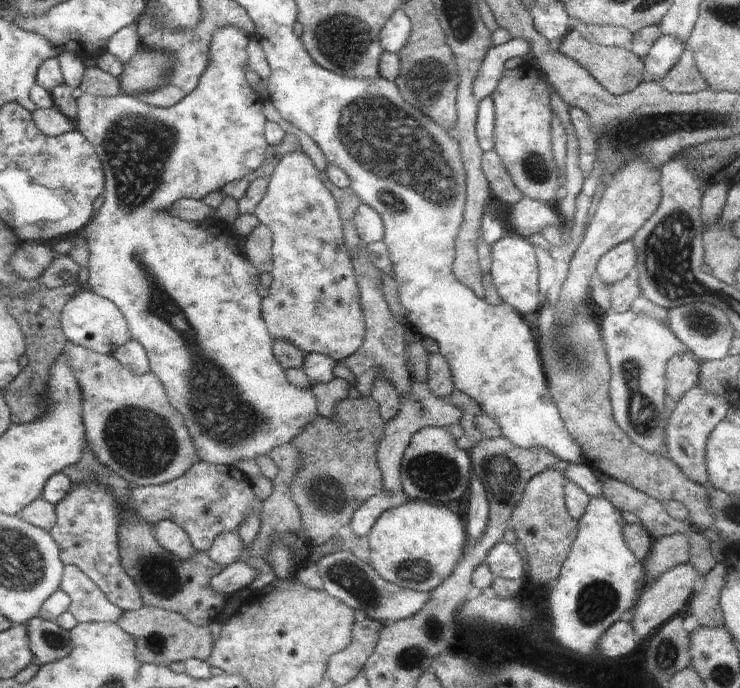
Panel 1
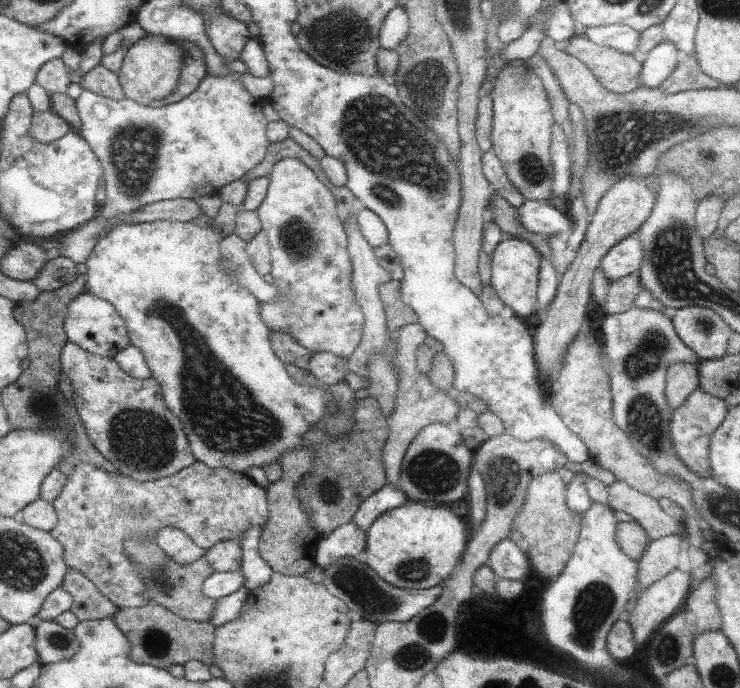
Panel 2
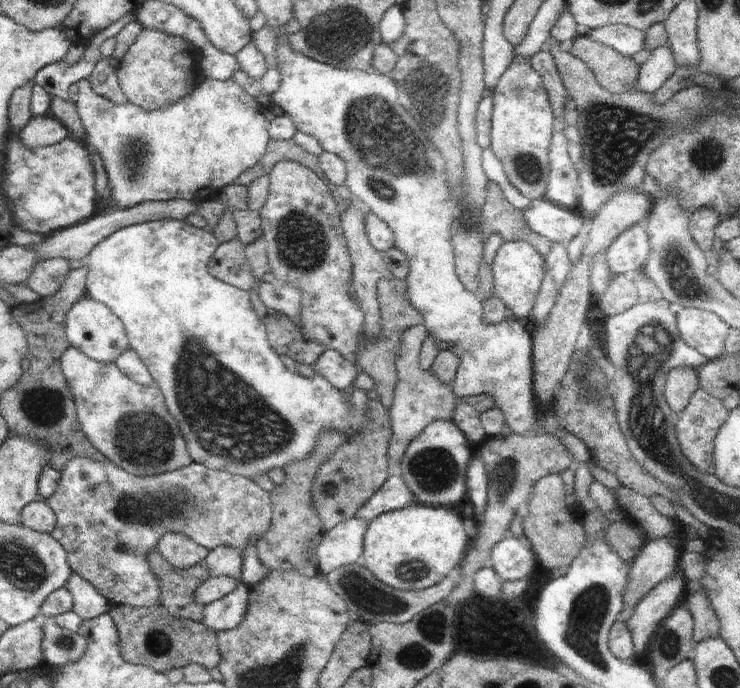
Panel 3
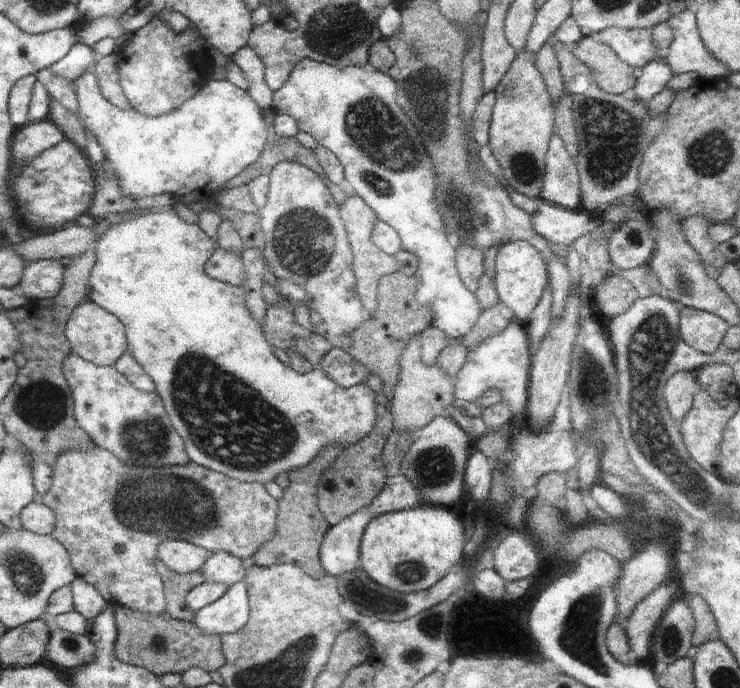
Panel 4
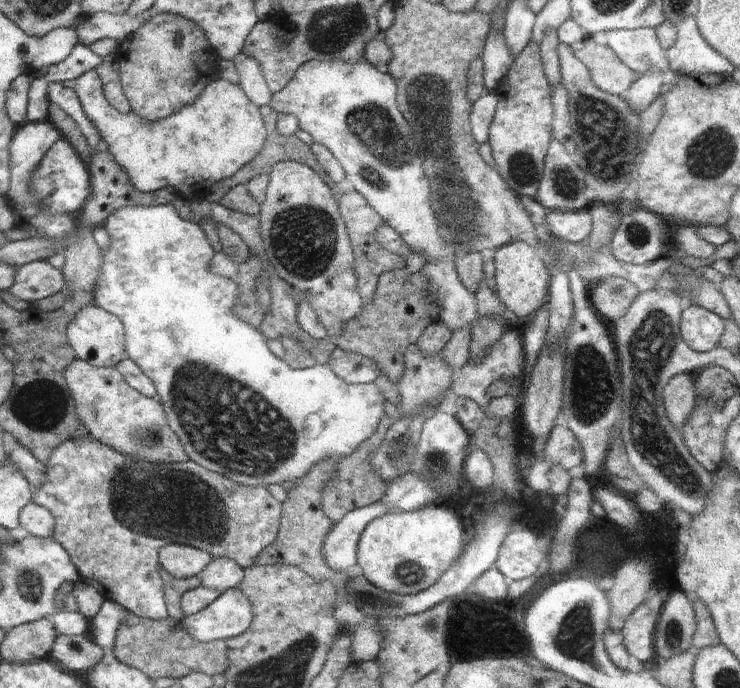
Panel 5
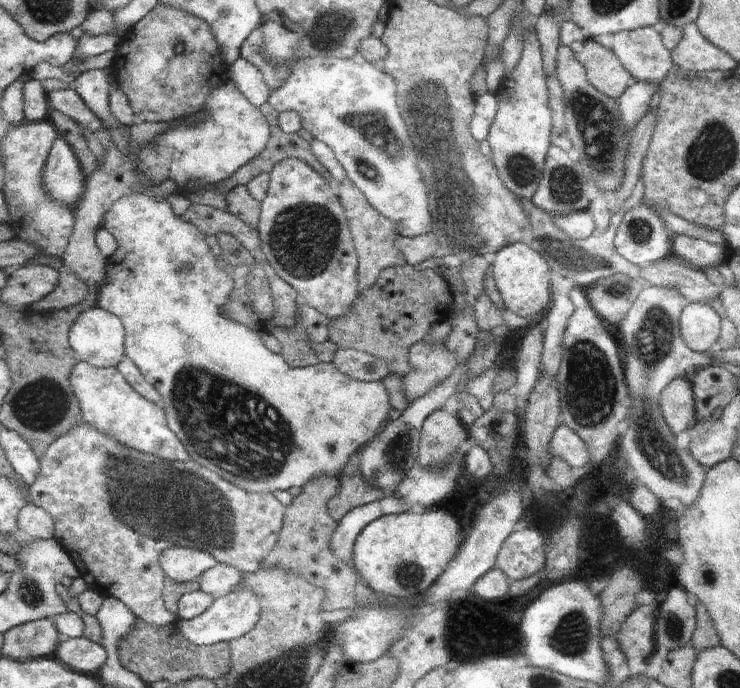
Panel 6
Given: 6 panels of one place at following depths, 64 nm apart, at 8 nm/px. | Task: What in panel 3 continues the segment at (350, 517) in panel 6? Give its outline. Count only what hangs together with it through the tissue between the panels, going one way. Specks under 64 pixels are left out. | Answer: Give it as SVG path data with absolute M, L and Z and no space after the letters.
M356 516L325 532L317 548L319 571L326 575L336 567L364 564L362 533L365 525Z

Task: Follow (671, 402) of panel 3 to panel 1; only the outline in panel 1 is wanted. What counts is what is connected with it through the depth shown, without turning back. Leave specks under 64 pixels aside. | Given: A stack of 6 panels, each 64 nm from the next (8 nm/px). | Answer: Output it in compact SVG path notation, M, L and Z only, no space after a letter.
M674 355L666 365L667 393L678 400L690 388L699 384L699 360L692 356Z

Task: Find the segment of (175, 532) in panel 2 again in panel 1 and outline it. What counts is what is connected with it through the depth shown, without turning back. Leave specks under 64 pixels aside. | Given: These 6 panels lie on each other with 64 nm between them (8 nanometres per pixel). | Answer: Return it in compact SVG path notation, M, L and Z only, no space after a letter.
M164 519L154 524L153 528L155 539L164 550L181 559L187 559L195 555L196 550L191 543L189 534L175 522Z

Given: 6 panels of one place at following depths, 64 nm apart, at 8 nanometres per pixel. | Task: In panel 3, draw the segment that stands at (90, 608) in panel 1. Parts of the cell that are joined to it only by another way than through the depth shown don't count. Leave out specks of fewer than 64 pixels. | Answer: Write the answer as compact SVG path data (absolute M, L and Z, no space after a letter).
M72 573L67 578L65 586L73 596L71 608L83 621L92 620L97 616L108 613L112 608L109 600L102 596L87 580L78 573Z

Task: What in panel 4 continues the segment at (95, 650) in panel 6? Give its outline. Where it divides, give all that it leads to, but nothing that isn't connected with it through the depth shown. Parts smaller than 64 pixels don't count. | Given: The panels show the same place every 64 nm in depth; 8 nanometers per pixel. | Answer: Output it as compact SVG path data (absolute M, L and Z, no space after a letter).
M56 628L50 630L46 660L60 668L78 668L88 664L95 656L95 646L92 641L84 635L75 635Z

